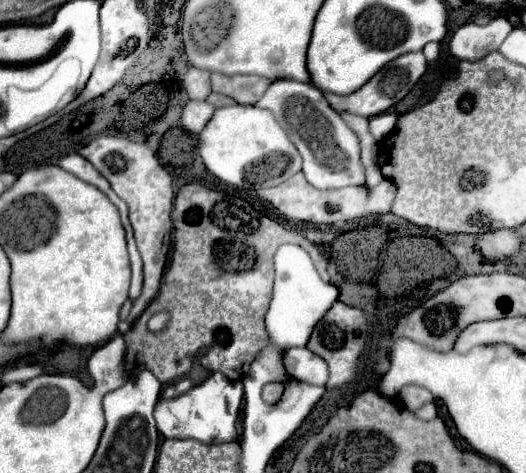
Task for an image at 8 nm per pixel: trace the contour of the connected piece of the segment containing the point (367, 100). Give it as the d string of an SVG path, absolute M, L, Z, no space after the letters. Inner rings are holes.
M409 52L409 54L397 56L395 60L391 60L391 64L385 64L379 70L379 74L375 74L363 88L359 88L359 92L353 92L349 96L335 96L331 92L323 92L323 96L335 112L349 112L355 116L371 118L371 116L383 114L389 108L393 108L417 84L417 80L425 74L425 70L427 70L425 56L421 52Z

